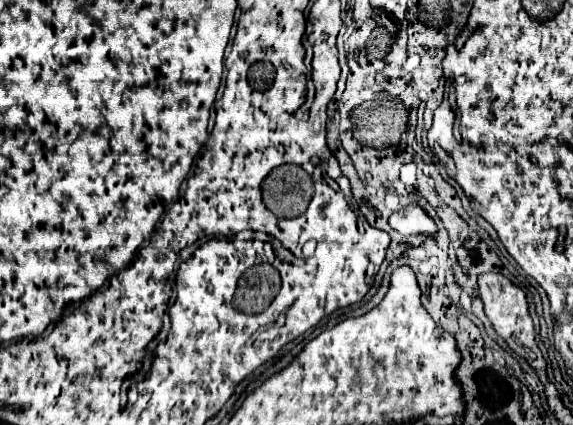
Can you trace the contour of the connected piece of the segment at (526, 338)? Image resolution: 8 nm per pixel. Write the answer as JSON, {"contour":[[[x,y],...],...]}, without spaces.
{"contour":[[[482,273],[478,277],[478,287],[480,287],[480,297],[484,301],[486,317],[490,319],[496,333],[508,343],[508,347],[516,355],[524,357],[530,363],[530,367],[538,373],[538,377],[546,389],[556,389],[554,383],[550,383],[550,379],[546,375],[546,361],[534,341],[534,325],[532,325],[532,317],[528,313],[528,301],[526,301],[524,291],[520,287],[516,287],[510,279],[506,279],[502,273]]]}

